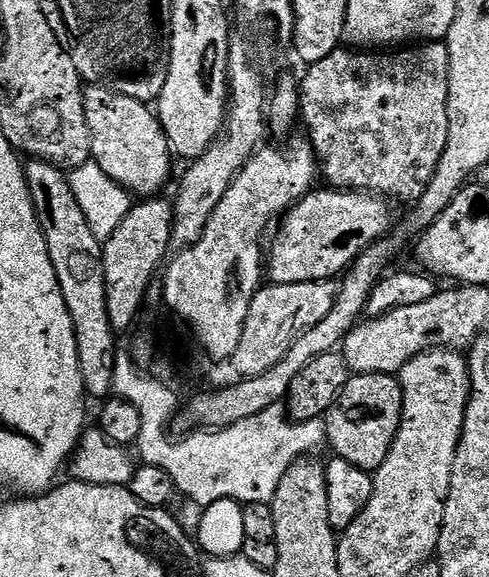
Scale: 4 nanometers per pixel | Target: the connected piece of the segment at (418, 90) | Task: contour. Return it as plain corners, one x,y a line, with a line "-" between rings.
446,42
425,43
412,46
410,49
395,49
390,53
364,53
359,49
340,49
329,53
329,57
310,64
306,71
307,76
304,77
303,83
301,82
299,87
301,123
307,126
308,133
306,132
306,134
315,151
317,167
322,178
324,175
331,182
328,184
335,189
378,193
384,197
390,197
392,200
419,200
425,193
427,186
431,184
433,173
437,169
449,141
449,109
447,108
449,101
449,49

